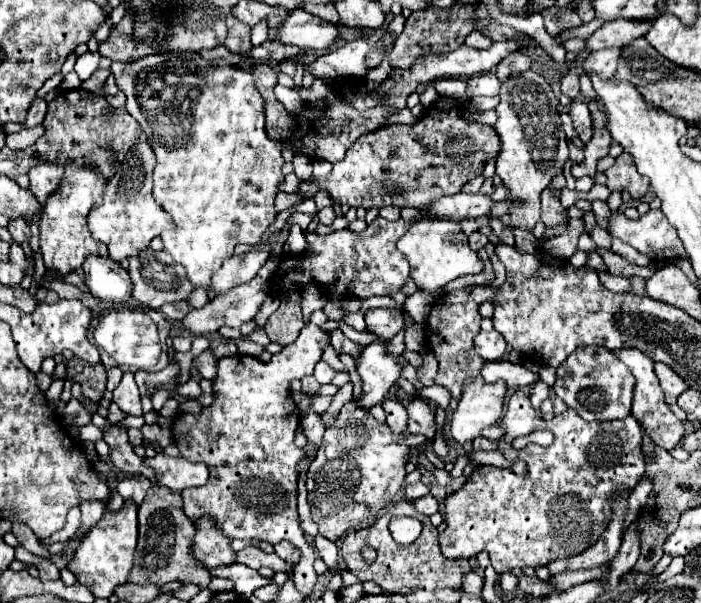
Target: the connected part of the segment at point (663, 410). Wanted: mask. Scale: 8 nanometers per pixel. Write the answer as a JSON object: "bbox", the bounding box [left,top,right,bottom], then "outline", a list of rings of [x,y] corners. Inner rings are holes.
{"bbox":[616,348,684,450],"outline":[[[622,348],[622,350],[616,350],[616,356],[634,372],[634,378],[636,378],[636,386],[634,386],[634,402],[632,402],[632,416],[640,422],[644,434],[660,448],[666,448],[666,450],[672,450],[680,444],[682,436],[684,436],[684,426],[682,422],[672,414],[672,410],[666,406],[664,402],[664,392],[658,384],[658,378],[654,374],[654,362],[638,352],[636,348]]]}

